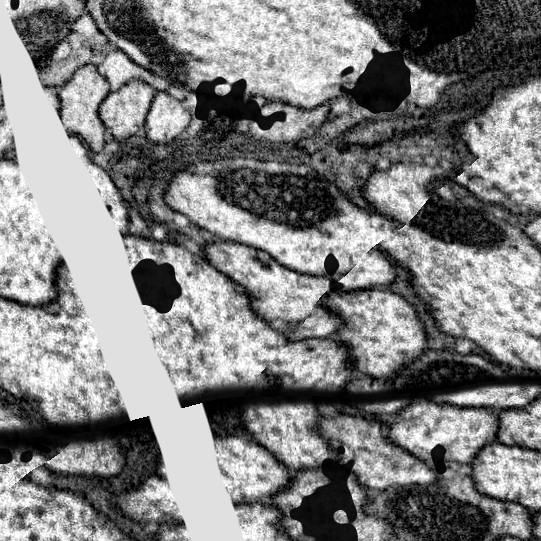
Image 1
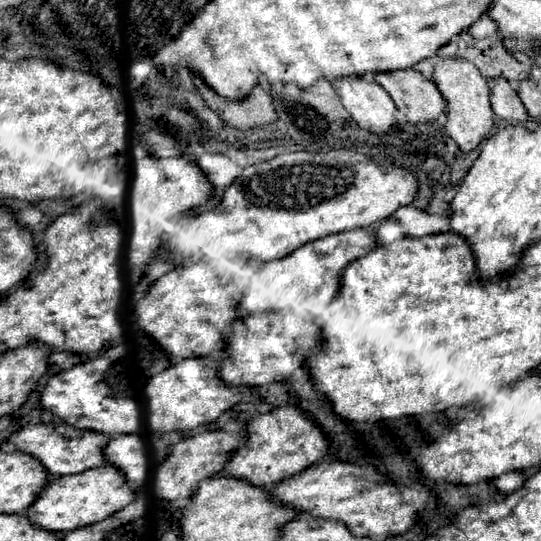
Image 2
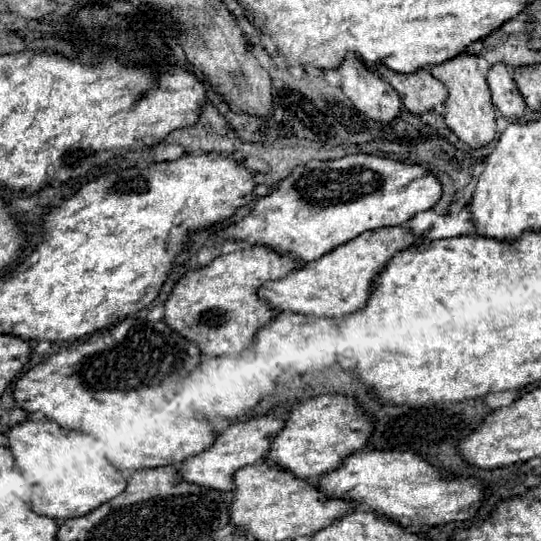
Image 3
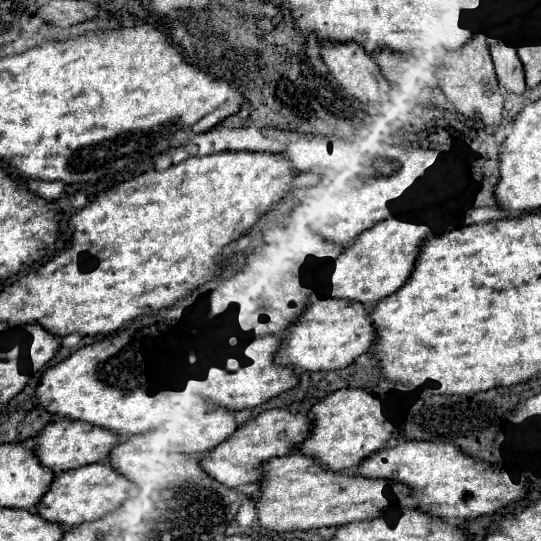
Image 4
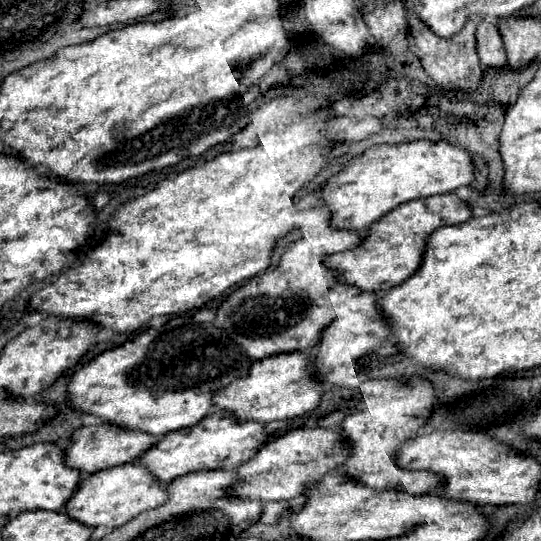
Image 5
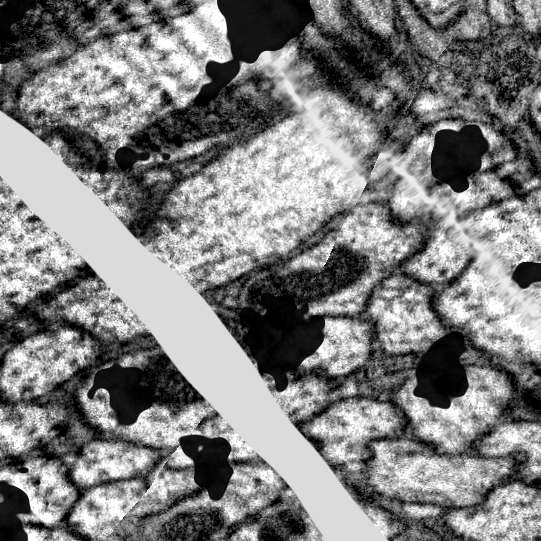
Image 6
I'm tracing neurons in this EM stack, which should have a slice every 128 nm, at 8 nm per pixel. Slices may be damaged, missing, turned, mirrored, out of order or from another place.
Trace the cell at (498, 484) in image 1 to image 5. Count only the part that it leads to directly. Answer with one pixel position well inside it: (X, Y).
(112, 498)

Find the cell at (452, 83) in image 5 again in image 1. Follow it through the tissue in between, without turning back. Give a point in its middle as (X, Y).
(79, 116)

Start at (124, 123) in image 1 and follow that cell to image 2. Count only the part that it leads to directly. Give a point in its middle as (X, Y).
(416, 97)

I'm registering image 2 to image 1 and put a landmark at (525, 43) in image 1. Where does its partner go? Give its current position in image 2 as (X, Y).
(47, 46)

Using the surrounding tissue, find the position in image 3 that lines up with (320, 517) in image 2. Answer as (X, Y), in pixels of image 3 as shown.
(331, 510)

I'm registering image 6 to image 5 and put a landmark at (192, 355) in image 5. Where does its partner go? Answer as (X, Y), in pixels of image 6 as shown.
(165, 382)

